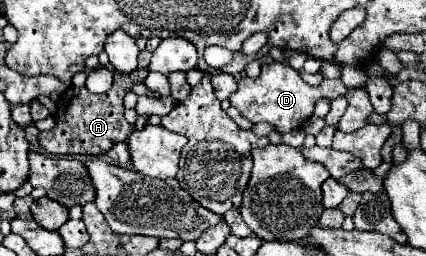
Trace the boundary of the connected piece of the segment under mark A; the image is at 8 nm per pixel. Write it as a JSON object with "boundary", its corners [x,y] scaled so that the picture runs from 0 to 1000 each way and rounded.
{"boundary":[[[270,281],[265,344],[251,367],[218,367],[204,344],[157,344],[134,398],[134,484],[115,516],[96,516],[96,578],[110,602],[209,602],[232,609],[246,602],[270,555],[293,555],[312,516],[312,492],[293,469],[289,438],[289,375],[308,352],[312,313],[308,289]]]}

